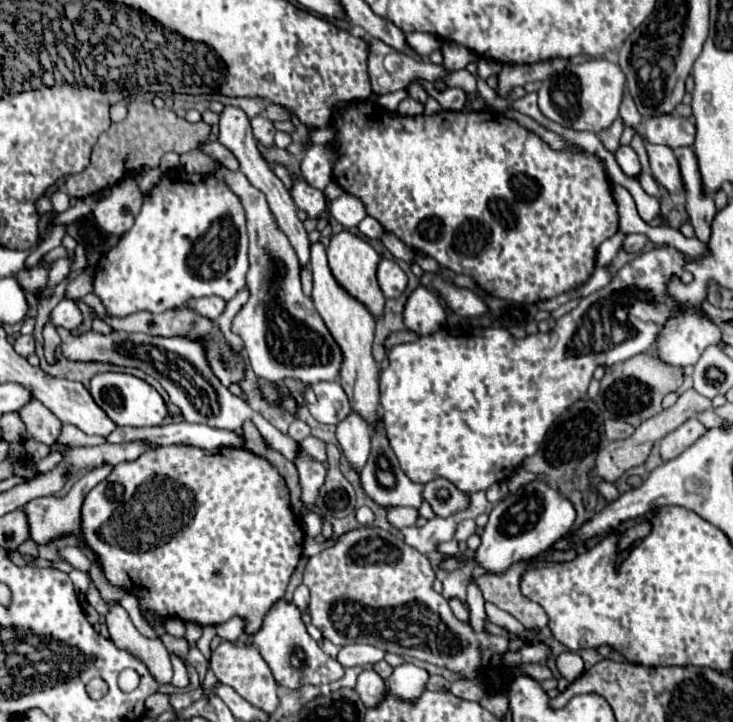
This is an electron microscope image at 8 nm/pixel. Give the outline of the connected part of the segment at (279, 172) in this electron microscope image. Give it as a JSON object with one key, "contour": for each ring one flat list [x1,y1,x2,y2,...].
{"contour":[[268,163,271,170,275,173,275,175,283,182,286,189,290,192,292,187,292,178,289,172,279,164,276,163]]}

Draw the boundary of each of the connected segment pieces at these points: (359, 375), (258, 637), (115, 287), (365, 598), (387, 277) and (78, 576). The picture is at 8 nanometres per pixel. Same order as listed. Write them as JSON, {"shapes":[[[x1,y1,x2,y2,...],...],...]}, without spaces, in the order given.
{"shapes":[[[320,242,312,246,310,270,312,270,312,280,314,280,314,290,312,290,314,306,344,356,342,366,340,366,340,384,350,400,352,412,362,416,370,428,376,428,382,420,380,418,380,366,376,364,376,360,372,356,372,340,374,340,376,320,364,308,364,304,354,300,334,280,330,268,328,268,328,262,326,262,326,248]],[[278,600,270,608,268,616,264,618,262,630,256,632,256,634,246,634,244,621,238,616,230,619,226,624,216,626,216,630,218,630,218,636,222,640,252,642,260,650,260,654,266,660,266,664,270,666,270,670,272,670,274,680,278,682,278,686,284,686,284,688,290,688,290,690,300,690,302,686,306,686,312,680,312,676,322,666,326,666,326,662,332,660,328,654,324,654,320,650,318,642,310,638,310,634,306,632,306,626,302,624,300,614,302,612,294,604,288,604,284,600]],[[174,172,144,194,142,208,120,242,96,264,94,294,104,302,110,314,128,316,140,310,166,312,190,298,220,296,232,300,242,288,248,272,248,234,242,200,216,174]],[[362,526,342,534,332,548,310,556,304,568,304,584,310,588,308,612,312,616,312,624,326,640,338,646,354,642,370,644,384,652,406,654,436,666,450,668,466,678,474,678,480,670,480,648,490,648,498,654,504,654,508,652,508,640,504,636,488,636,484,632,474,634,470,624,456,620,444,596,434,592,434,580,434,570,424,554,408,546,404,540,398,540,390,532,372,526]],[[382,260,378,266,378,284,386,298,400,298,408,286,408,278,396,262]],[[73,569,68,575,74,584,75,590,79,588,79,592,85,596,90,582,89,576,76,569]]]}

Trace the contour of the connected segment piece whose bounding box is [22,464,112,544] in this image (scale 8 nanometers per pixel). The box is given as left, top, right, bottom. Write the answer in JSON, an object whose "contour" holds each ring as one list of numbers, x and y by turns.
{"contour":[[102,464,102,466,94,468,94,470,90,470,88,474,84,474,84,476,72,486,72,490,68,492,68,496,64,496,64,498,42,496,42,498,30,500,30,502,22,508,22,512,24,512,26,518,28,518,28,528,30,528,32,540,38,542,38,544,46,544,46,542,52,540,54,536,62,536,62,534,74,534,74,536,78,536,78,532,80,532,80,530,78,530,78,518,80,518,82,500,84,500,84,496,86,496,98,482,102,482,110,472,112,472,112,466,110,466,110,464]]}

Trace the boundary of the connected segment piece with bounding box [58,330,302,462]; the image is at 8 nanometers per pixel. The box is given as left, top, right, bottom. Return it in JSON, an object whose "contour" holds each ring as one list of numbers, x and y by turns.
{"contour":[[70,330,58,332,62,338,62,358,70,362,104,362,104,364,114,364,120,368,138,368,144,374,156,378,162,388,168,392,172,398,172,404,176,404,182,410,184,420,194,422,194,424,208,424,214,428,224,428,224,430,238,430,246,420,254,420,258,426,260,434,266,438,266,442,274,448,280,450,290,462,298,458,302,452,300,442,294,438,280,434,266,418,256,414,242,398,232,396,228,388,214,376,208,358,206,358,206,346,204,340,196,338,186,338,186,336,148,336,142,332,130,334,130,332,118,332,112,330,110,334,102,334,96,330,88,330,82,334,72,334]]}

